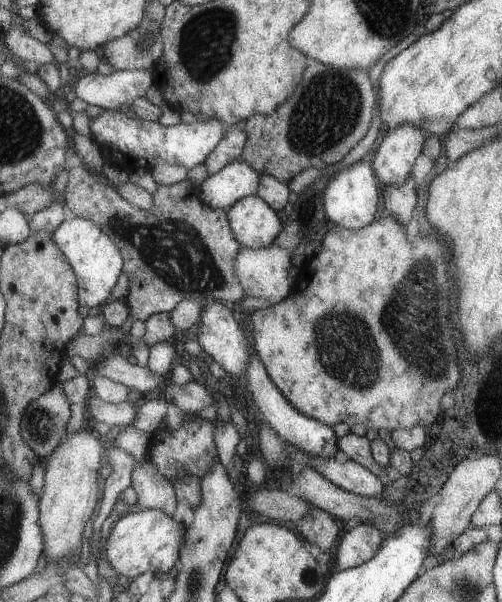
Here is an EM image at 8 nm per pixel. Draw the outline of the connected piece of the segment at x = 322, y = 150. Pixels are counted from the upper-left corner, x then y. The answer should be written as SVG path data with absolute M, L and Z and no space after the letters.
M308 60L308 65L305 67L305 71L301 76L301 81L298 82L296 89L286 98L285 102L274 110L274 113L266 114L252 114L248 119L242 122L238 122L238 126L246 132L246 142L242 146L242 154L238 158L242 158L246 164L250 164L250 168L254 168L256 172L260 175L268 174L273 178L276 178L278 182L284 182L288 184L290 180L297 174L303 172L308 168L322 168L323 170L330 166L330 164L338 163L338 160L342 160L346 156L346 152L366 134L368 126L370 126L370 118L372 118L372 106L374 106L374 88L366 76L368 72L366 70L360 70L360 68L335 68L334 66L327 66L326 64L321 64L316 60Z

